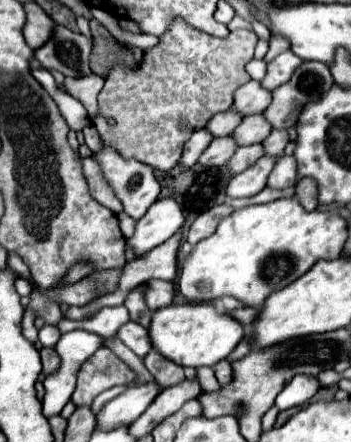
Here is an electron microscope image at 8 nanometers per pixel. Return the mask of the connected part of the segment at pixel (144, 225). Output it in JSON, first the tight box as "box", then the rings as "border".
{"box":[126,198,184,256],"border":[[[162,198],[150,206],[144,218],[138,220],[136,232],[126,240],[128,246],[134,248],[136,256],[146,254],[148,250],[160,246],[168,238],[172,238],[178,228],[184,224],[184,214],[174,198]]]}

